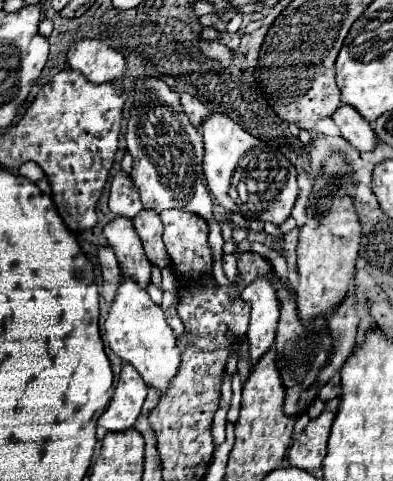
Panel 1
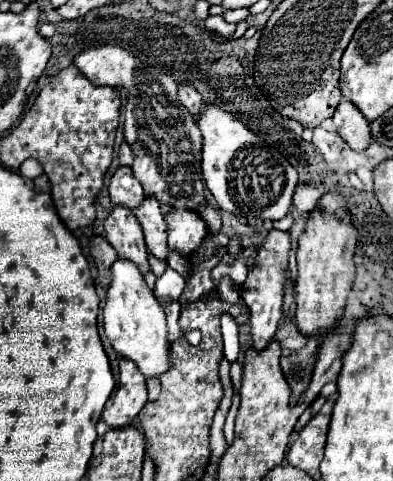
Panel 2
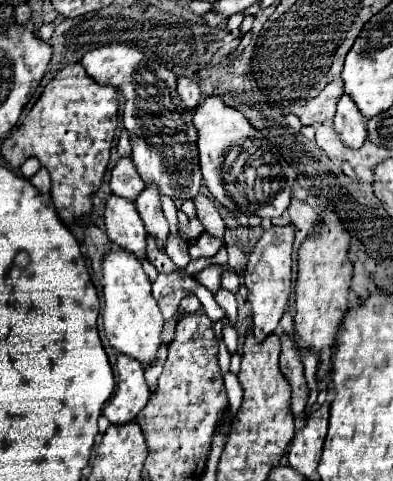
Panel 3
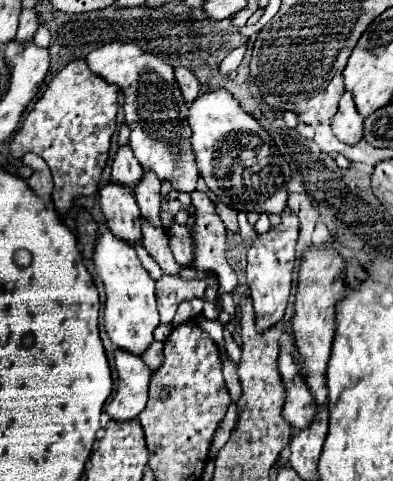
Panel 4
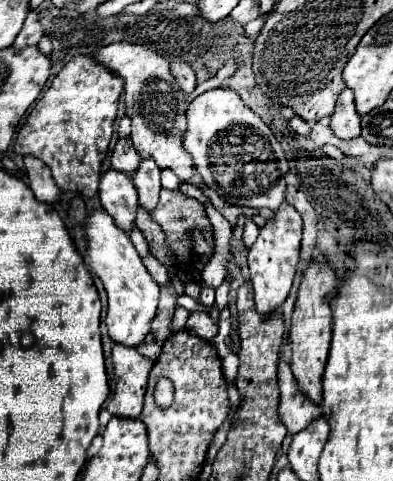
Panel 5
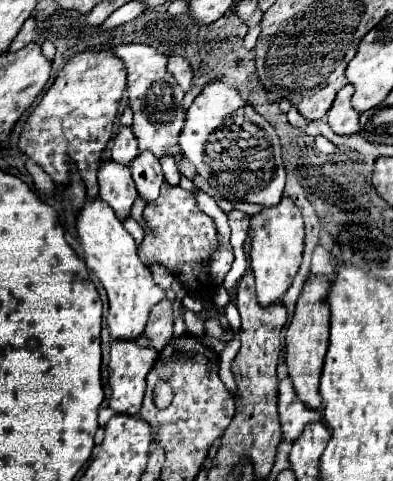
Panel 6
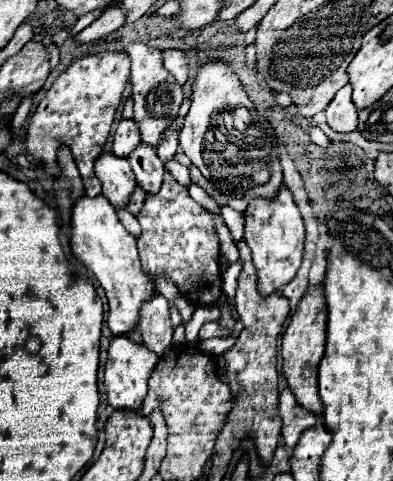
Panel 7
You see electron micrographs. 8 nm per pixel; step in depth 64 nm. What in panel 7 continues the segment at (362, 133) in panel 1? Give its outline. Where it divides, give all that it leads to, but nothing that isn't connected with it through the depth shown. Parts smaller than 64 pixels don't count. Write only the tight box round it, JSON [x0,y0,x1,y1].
[326,84,358,132]

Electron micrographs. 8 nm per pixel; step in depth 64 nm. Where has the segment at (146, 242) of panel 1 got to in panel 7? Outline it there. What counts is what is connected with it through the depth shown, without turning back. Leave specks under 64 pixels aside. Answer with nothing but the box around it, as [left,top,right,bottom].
[130,144,164,194]

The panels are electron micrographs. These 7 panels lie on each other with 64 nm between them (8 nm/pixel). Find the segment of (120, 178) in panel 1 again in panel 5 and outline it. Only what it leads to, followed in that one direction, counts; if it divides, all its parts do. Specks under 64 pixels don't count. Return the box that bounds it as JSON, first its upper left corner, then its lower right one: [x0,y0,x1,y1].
[112,138,140,176]

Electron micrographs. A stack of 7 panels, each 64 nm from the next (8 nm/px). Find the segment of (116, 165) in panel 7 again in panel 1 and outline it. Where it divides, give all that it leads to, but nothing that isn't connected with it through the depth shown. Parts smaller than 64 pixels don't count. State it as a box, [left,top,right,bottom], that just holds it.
[104,216,150,288]

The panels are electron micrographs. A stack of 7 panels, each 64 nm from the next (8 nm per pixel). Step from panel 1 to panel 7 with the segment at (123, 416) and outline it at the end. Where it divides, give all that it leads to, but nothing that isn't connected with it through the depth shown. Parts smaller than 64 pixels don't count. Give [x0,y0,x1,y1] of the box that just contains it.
[104,336,158,410]

